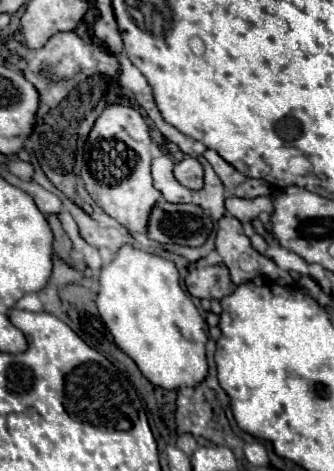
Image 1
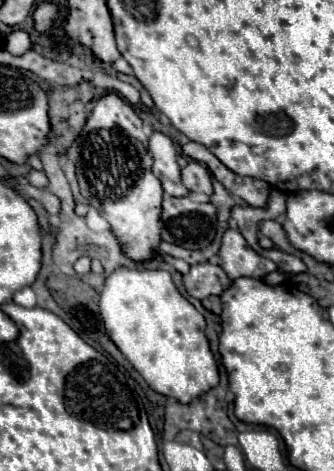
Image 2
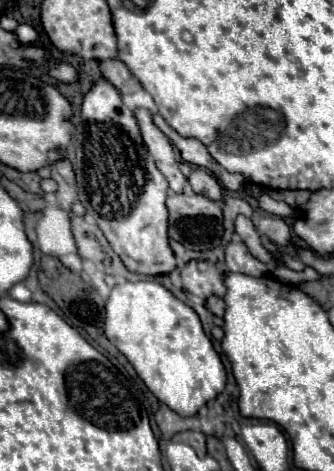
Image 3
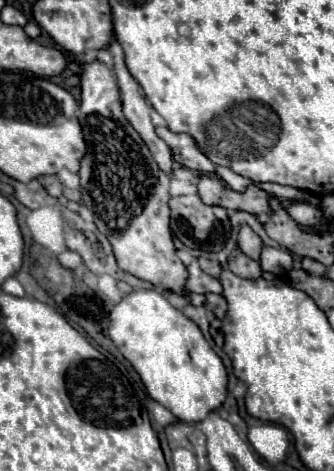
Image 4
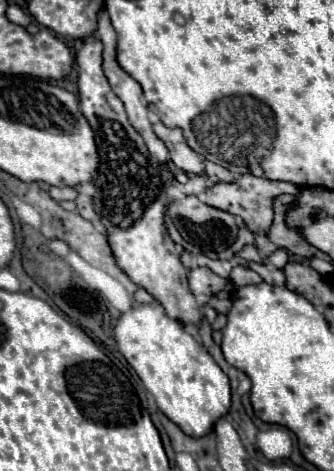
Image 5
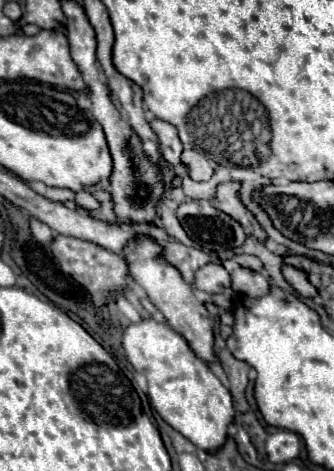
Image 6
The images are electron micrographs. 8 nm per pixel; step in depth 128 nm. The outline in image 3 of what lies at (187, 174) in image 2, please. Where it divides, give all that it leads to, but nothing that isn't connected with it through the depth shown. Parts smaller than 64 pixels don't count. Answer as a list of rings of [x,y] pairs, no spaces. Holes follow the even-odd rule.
[[[194,168],[194,170],[190,172],[190,176],[188,176],[188,184],[192,186],[192,190],[194,190],[196,194],[208,196],[208,198],[214,200],[214,202],[222,202],[222,198],[224,198],[222,186],[220,186],[218,180],[216,180],[210,172],[206,172],[206,170]]]

